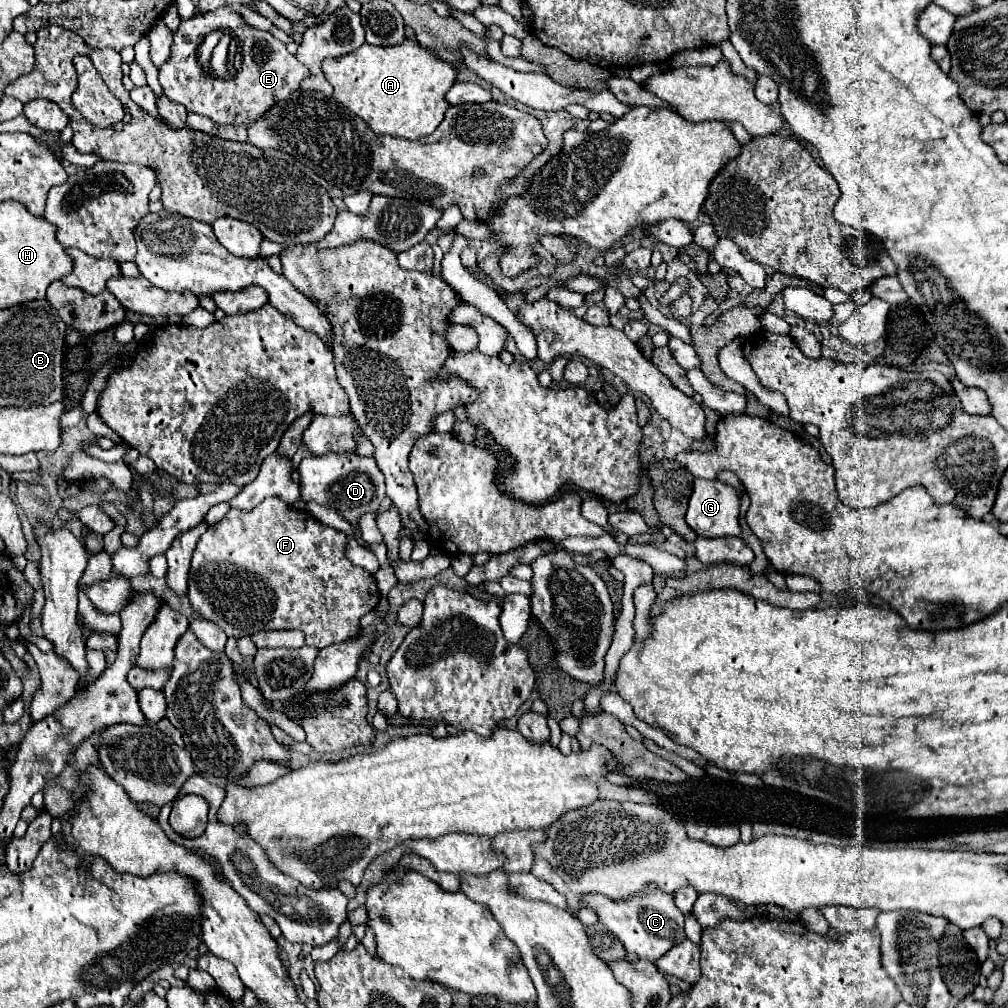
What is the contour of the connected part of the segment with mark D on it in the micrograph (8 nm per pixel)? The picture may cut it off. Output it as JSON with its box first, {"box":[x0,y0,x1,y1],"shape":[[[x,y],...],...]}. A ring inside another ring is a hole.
{"box":[298,454,384,538],"shape":[[[324,454],[324,456],[308,456],[298,466],[300,474],[300,498],[302,502],[316,502],[320,506],[334,508],[344,520],[348,520],[360,538],[358,518],[374,512],[384,492],[384,476],[376,466],[374,458],[364,456],[348,456],[348,454]]]}

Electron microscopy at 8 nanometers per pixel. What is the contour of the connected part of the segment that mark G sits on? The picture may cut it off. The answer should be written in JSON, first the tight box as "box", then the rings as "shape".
{"box":[686,478,740,538],"shape":[[[704,478],[694,480],[686,522],[692,526],[692,530],[696,530],[698,536],[708,538],[740,536],[738,514],[740,514],[740,496],[734,488],[722,484],[720,480],[704,480]]]}

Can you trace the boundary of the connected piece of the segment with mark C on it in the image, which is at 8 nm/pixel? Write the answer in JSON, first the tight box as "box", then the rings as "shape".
{"box":[582,884,684,962],"shape":[[[648,884],[642,894],[636,894],[626,900],[610,900],[604,894],[588,894],[582,898],[584,908],[596,912],[598,922],[606,926],[626,948],[628,954],[636,958],[648,958],[648,962],[656,962],[668,952],[672,946],[680,944],[684,936],[684,916],[674,904],[674,896]]]}

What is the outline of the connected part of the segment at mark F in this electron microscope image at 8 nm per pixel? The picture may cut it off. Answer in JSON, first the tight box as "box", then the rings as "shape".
{"box":[188,498,380,650],"shape":[[[266,498],[262,504],[258,504],[250,512],[238,510],[238,508],[230,510],[220,522],[216,522],[214,526],[210,526],[202,534],[200,542],[196,544],[194,558],[192,558],[190,582],[188,582],[188,598],[190,598],[194,614],[198,614],[198,616],[202,616],[202,618],[218,624],[226,632],[226,636],[232,636],[232,638],[252,636],[256,632],[262,632],[264,628],[266,630],[300,630],[306,636],[306,644],[312,644],[312,646],[316,646],[316,648],[322,650],[322,648],[326,648],[330,644],[344,642],[346,638],[348,640],[356,638],[358,632],[360,632],[360,618],[366,612],[370,612],[372,608],[378,606],[380,592],[378,592],[378,588],[374,590],[374,578],[366,570],[360,570],[358,566],[352,566],[352,562],[348,562],[348,558],[344,558],[344,534],[340,534],[338,530],[332,530],[330,526],[320,524],[308,512],[300,512],[300,510],[290,508],[288,504],[280,502],[280,498]]]}

